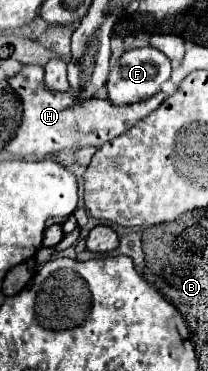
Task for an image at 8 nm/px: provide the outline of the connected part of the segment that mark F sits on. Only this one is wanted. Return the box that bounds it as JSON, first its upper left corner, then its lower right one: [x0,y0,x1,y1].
[106,46,170,106]

